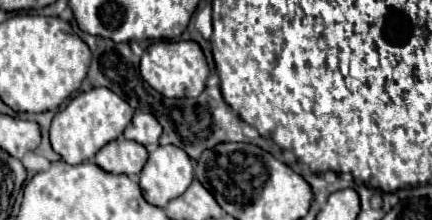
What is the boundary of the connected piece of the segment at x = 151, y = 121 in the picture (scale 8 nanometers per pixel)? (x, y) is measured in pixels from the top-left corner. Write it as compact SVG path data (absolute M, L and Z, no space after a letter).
M135 113L123 135L125 135L125 139L137 141L137 143L141 143L145 147L155 145L159 141L159 137L161 137L161 125L149 113Z

